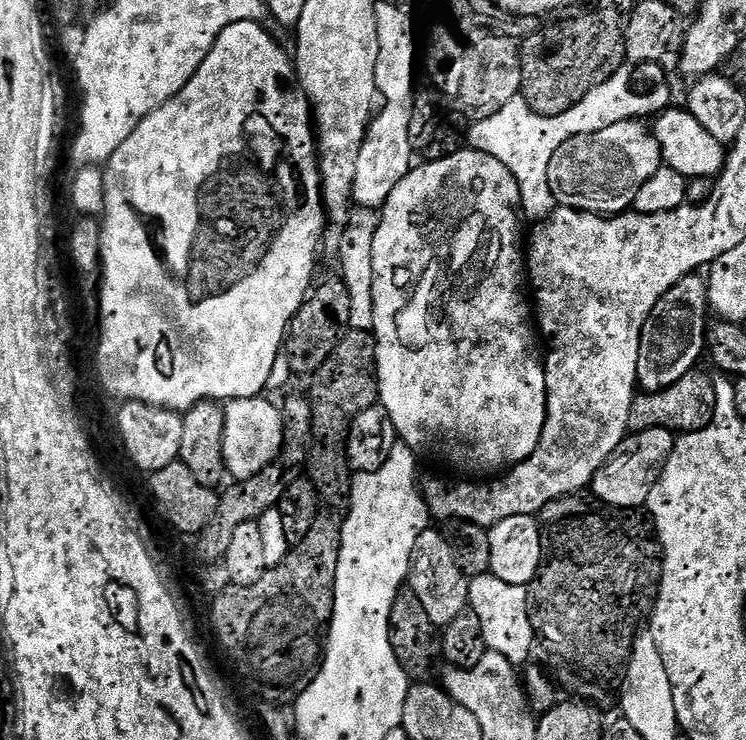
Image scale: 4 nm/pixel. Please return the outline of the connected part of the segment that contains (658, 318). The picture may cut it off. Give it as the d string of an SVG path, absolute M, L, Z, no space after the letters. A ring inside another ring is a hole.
M693 274L682 278L654 306L650 318L646 318L640 349L638 350L638 374L636 383L645 393L661 392L666 386L674 386L682 374L693 371L706 352L706 323L704 311L709 311L708 281L703 275Z

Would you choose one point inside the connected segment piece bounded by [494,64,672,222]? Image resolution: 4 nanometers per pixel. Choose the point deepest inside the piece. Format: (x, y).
(616, 100)

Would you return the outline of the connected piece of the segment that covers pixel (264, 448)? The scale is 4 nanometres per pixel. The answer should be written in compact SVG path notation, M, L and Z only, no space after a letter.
M251 396L245 400L230 400L223 405L225 418L225 434L222 438L222 450L224 451L224 466L227 475L233 481L254 478L268 464L279 457L284 446L284 418L279 407L276 408L265 398Z

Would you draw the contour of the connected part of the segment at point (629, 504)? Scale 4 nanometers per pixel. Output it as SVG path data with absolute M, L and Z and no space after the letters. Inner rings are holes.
M651 428L625 436L616 453L600 467L598 474L592 480L591 495L601 504L608 504L612 508L643 509L648 503L648 495L652 488L648 475L651 472L651 476L659 473L664 467L676 444L676 439L669 428Z

